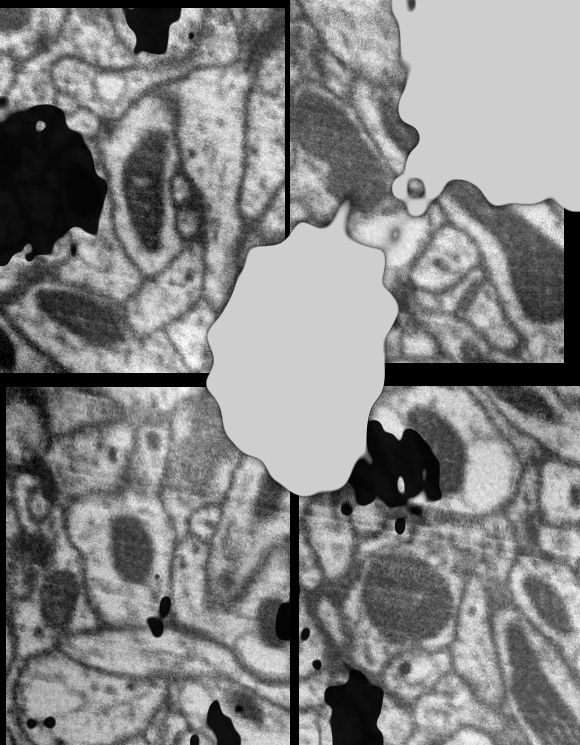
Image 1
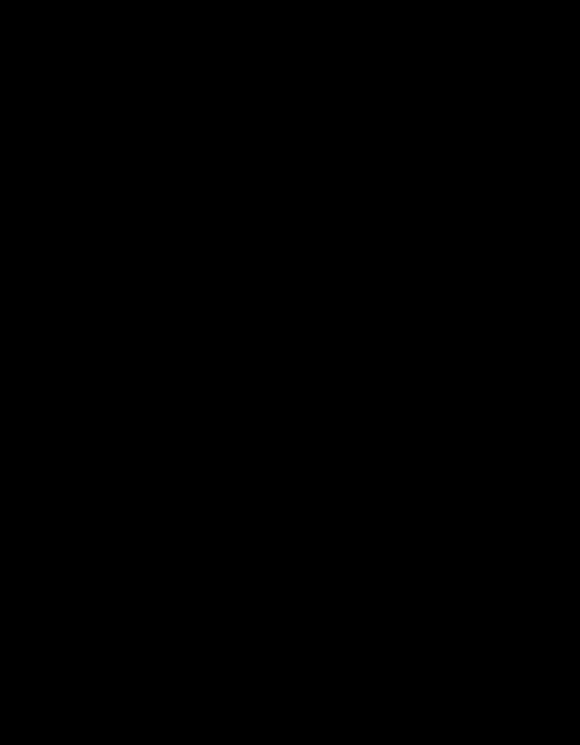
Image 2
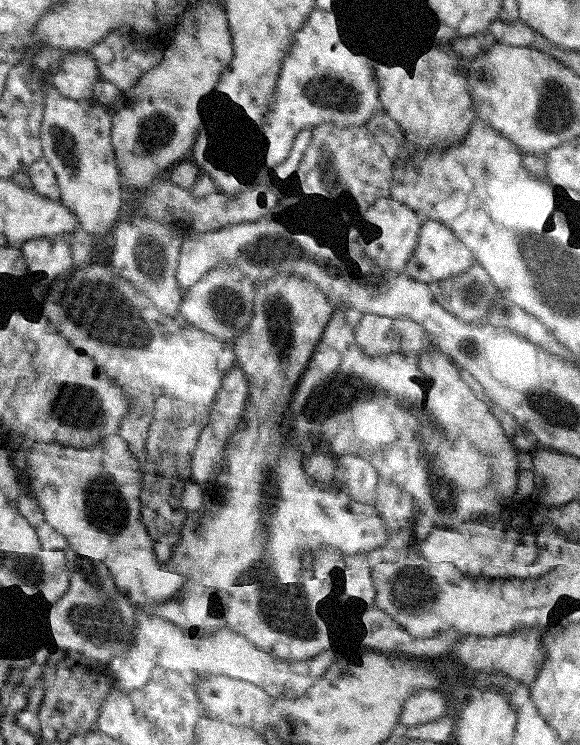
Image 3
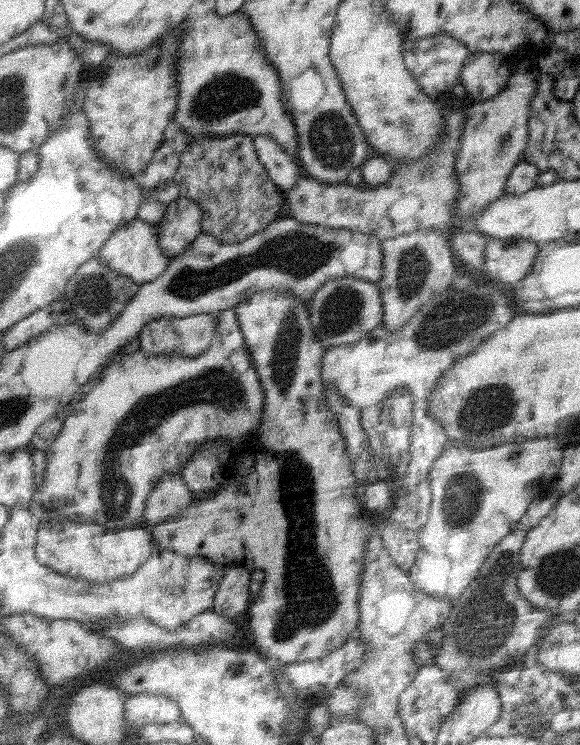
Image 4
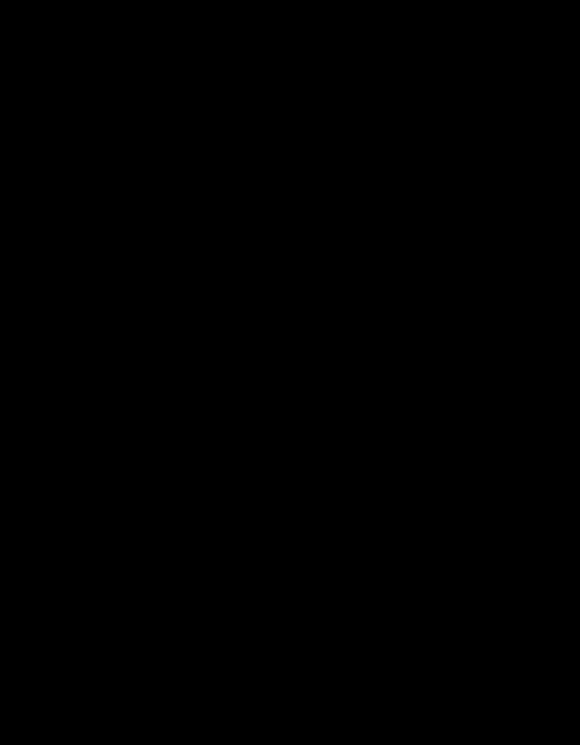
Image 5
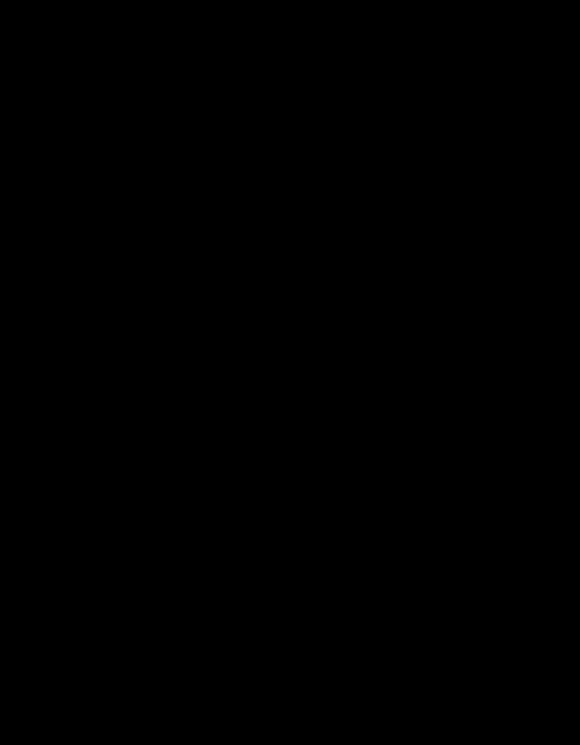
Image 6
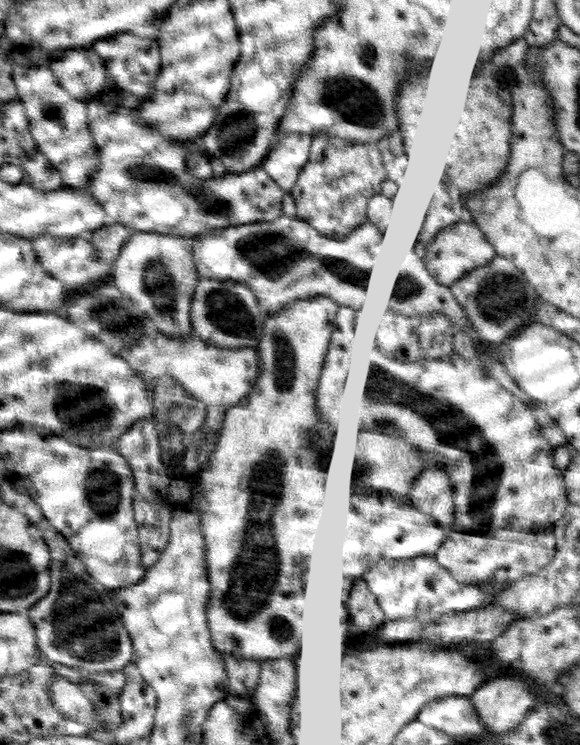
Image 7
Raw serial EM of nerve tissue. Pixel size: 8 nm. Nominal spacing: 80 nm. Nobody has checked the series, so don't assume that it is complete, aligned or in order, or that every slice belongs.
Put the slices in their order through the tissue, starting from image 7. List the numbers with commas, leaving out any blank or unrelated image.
7, 4, 3, 1

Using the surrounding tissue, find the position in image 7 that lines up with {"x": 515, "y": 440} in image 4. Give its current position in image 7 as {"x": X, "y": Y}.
{"x": 50, "y": 437}

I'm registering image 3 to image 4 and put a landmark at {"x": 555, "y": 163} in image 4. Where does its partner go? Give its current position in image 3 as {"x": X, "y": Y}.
{"x": 12, "y": 162}

